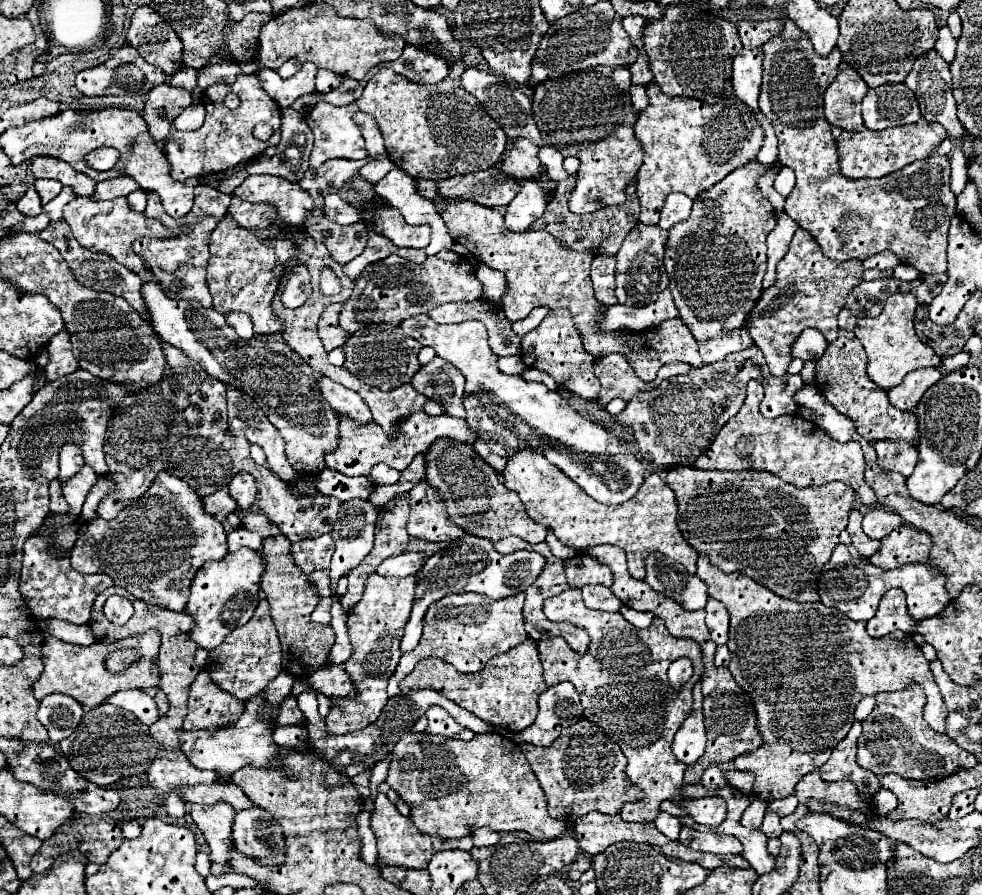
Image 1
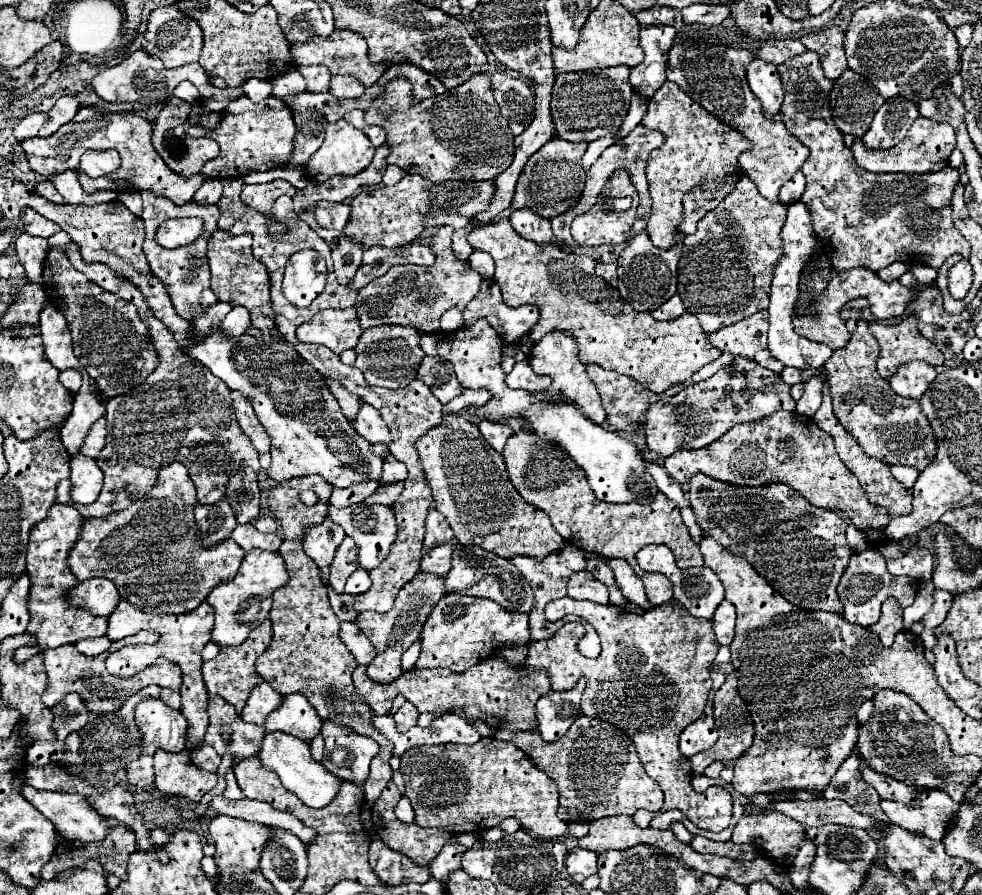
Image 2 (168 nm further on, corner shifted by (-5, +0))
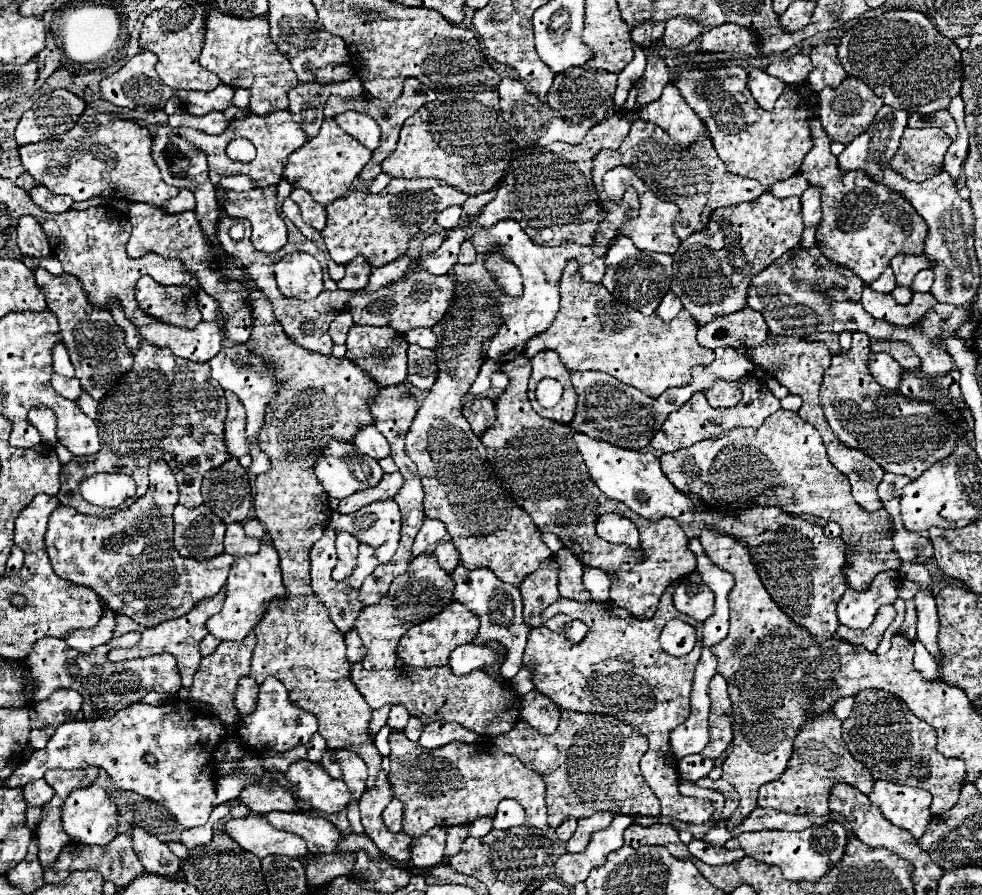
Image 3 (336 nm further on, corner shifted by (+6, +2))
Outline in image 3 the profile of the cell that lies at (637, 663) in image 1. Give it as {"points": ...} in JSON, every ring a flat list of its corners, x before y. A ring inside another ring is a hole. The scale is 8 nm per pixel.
{"points":[[675,583,667,587,661,595,657,613,651,619,637,619,627,613,627,609,605,603,577,603,571,599,559,599,543,611,543,619,551,619,557,613,565,613,573,619,583,621,589,633,581,643,571,643,569,639,559,639,547,627,531,629,523,665,533,673,535,687,551,697,561,709,571,709,577,713,599,713,621,719,623,723,641,731,649,741,649,749,641,757,641,775,661,801,661,813,657,817,637,815,633,821,637,825,655,825,661,817,673,817,683,823,703,825,713,815,713,803,707,799,685,797,679,793,679,761,669,747,669,733,689,717,689,693,693,685,693,671,701,657,701,623,679,613,673,605,671,591],[681,619,697,629,697,645,685,657,671,657,659,645,659,633,667,621]]}

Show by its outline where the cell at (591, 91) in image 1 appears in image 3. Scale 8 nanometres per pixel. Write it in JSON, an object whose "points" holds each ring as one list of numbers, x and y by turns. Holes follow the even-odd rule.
{"points":[[571,67,563,73,555,75,555,81,547,93,547,105,569,123,583,123,591,119,593,123,601,123,607,117,607,111,613,105,613,93,617,87,617,75,603,69,581,69]]}

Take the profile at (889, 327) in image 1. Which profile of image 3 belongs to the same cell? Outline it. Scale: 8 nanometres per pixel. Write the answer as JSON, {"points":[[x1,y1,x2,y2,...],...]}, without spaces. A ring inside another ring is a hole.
{"points":[[871,341,871,351,873,353,889,353,897,363,901,363,901,367,913,371,921,365,921,359,915,355,915,351,911,349,909,343,903,341]]}

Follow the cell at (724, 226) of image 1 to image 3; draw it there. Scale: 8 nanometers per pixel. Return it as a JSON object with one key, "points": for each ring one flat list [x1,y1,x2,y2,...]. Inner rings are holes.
{"points":[[763,193,749,203,715,209,707,227,681,241,673,255,671,291,681,299,699,327,719,317,733,315,747,307,747,289,753,277,793,249,801,233,803,219,797,197,777,199,771,193]]}

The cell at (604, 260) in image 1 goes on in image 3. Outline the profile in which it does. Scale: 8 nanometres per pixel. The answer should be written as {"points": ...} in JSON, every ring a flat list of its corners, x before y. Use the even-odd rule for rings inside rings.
{"points":[[599,257,599,259,595,259,595,261,591,261,591,263,587,263,587,265,581,267,581,277,585,281,601,283,603,275,605,275,605,259,603,257]]}

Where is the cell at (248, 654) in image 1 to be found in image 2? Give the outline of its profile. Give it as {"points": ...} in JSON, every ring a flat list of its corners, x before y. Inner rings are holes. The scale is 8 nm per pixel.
{"points":[[266,619,262,625,258,625,258,629,254,629,250,633,250,637,246,639,246,643,242,643,238,647,222,647,222,651,218,653,218,657,214,657,210,661,204,661,202,663,202,673,204,673,204,683,206,683,206,689,208,689,208,695,222,697,240,715,242,709,244,709,244,705,246,705,246,699,248,699,250,691,256,685,262,683,262,677,256,673,254,663,266,651,266,647,270,645,270,641,272,641,272,625]]}

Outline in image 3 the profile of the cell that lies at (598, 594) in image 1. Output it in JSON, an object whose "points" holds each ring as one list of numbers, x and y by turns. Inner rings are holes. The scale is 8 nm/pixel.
{"points":[[565,547,559,553,555,553,555,559,559,563,559,593,561,593,561,597,581,601,581,603,591,601,589,591,581,583,583,565,579,563,579,559]]}

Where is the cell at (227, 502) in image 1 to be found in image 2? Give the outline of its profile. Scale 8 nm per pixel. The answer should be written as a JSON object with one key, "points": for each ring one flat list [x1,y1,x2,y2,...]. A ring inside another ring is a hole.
{"points":[[220,499,214,505,196,505,194,519,198,525,198,537,202,539,204,547,212,547,226,541,238,525,226,499]]}

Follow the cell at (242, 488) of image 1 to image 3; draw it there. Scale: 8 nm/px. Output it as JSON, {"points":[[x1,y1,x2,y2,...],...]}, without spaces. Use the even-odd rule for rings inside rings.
{"points":[[233,457,221,467,207,471,201,485,203,503,225,523,241,523,251,509,251,485,245,469]]}

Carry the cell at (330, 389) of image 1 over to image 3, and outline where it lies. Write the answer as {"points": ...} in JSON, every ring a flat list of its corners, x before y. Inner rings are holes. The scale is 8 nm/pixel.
{"points":[[363,425,353,437,353,443,363,451,365,455,371,455,373,459,383,459,389,455,389,443,387,439,375,429,375,425]]}

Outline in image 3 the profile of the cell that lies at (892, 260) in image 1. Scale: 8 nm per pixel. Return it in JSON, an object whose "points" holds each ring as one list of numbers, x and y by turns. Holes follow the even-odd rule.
{"points":[[887,267,887,269,881,273,881,277,871,283,871,287,873,287,875,291,879,291,879,293,891,293,891,291,895,289,895,285,897,285,897,283,895,283,895,277,893,277,891,267]]}

